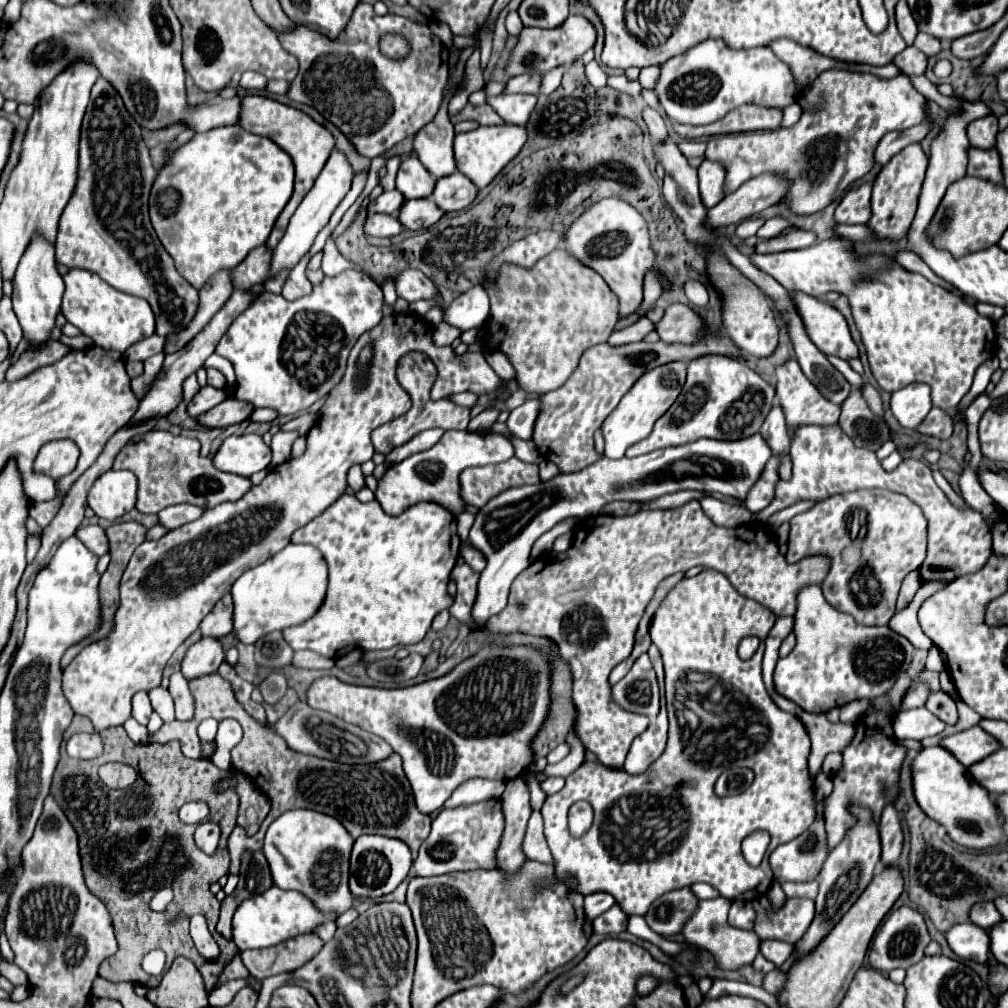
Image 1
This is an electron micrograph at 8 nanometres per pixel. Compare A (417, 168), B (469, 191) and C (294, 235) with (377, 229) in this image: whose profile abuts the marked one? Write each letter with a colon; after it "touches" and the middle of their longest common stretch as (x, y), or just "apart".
A: apart
B: apart
C: apart

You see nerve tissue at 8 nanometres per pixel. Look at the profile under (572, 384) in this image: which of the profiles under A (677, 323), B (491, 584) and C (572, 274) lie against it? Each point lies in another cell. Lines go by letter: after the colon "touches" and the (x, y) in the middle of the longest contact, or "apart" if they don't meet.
A: touches (684, 342)
B: touches (582, 468)
C: touches (574, 368)

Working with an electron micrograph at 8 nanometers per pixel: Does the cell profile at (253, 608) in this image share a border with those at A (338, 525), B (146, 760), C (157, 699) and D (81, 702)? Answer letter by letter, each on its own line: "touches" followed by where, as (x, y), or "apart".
A: touches (327, 580)
B: apart
C: apart
D: touches (259, 563)

